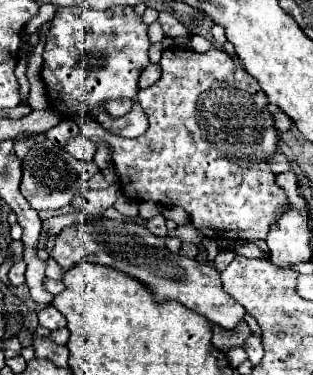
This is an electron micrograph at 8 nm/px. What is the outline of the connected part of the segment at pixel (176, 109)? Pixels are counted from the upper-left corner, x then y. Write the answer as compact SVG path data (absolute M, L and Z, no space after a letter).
M170 47L160 59L162 77L148 89L140 89L138 103L148 115L148 131L136 139L124 139L102 129L94 119L74 117L84 137L94 143L106 143L112 149L112 163L120 177L122 195L132 201L154 201L162 207L180 205L190 215L192 225L210 239L266 239L272 221L288 205L284 189L274 181L268 157L276 153L278 133L268 113L268 99L256 79L252 79L240 61L212 47L206 53Z

